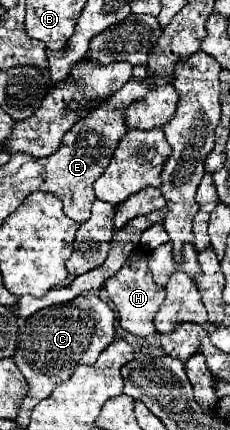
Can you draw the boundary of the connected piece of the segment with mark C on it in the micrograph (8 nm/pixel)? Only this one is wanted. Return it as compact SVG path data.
M80 294L66 304L54 304L38 310L20 322L16 366L30 384L28 396L46 398L58 384L68 380L78 364L94 364L100 352L114 340L114 312L96 294Z

